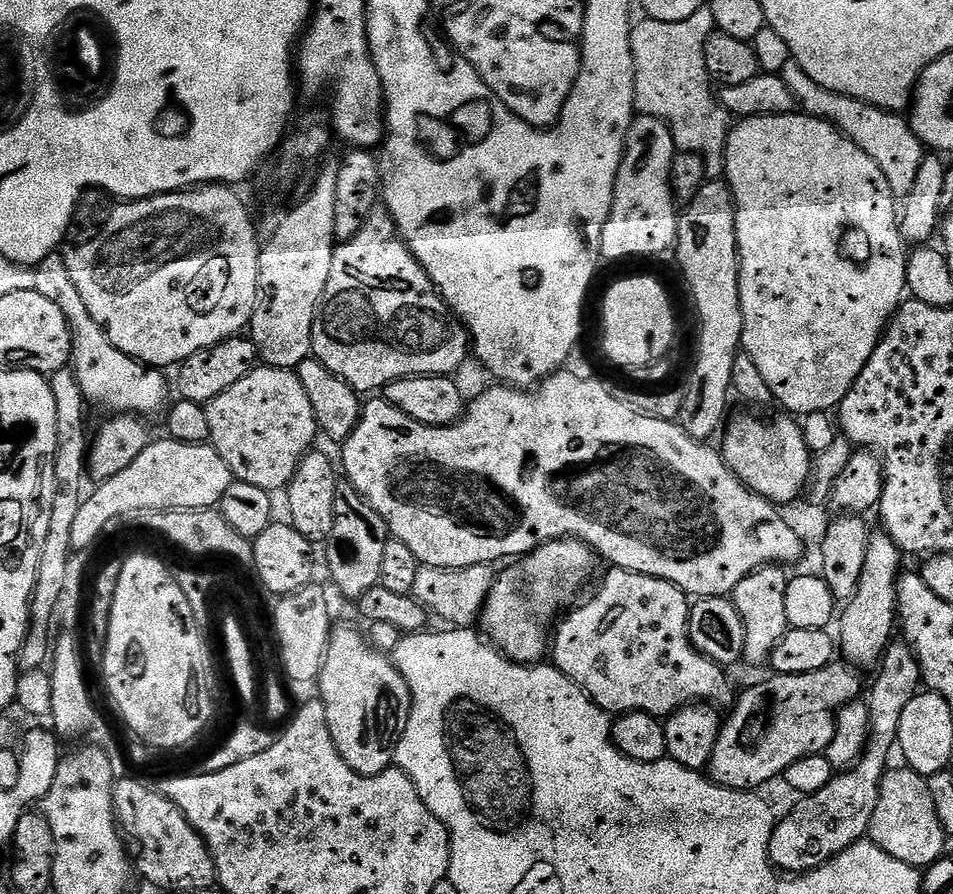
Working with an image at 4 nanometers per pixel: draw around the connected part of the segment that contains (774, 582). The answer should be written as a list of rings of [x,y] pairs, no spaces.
[[[769,566],[751,572],[730,593],[730,599],[742,614],[746,622],[746,650],[744,660],[752,664],[765,664],[771,661],[773,652],[780,644],[780,639],[790,631],[786,618],[786,598],[788,597],[789,573],[783,567]]]

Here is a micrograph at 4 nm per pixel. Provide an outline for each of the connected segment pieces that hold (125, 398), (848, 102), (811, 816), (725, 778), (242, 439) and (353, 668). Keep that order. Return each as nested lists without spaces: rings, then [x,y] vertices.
[[[59,251],[52,252],[42,262],[35,265],[35,291],[42,298],[50,298],[68,323],[72,331],[72,359],[70,367],[76,376],[78,386],[82,386],[82,394],[89,405],[105,408],[108,414],[135,414],[141,418],[149,418],[155,412],[163,413],[170,392],[170,380],[158,368],[150,368],[139,364],[134,358],[122,354],[106,338],[102,326],[90,318],[90,310],[82,303],[82,294],[78,294],[78,286],[74,286],[74,278],[70,278],[70,270],[66,270],[66,262]]]
[[[794,62],[785,66],[782,75],[803,115],[816,116],[819,120],[836,125],[863,152],[870,154],[874,162],[878,162],[886,182],[892,188],[893,196],[907,198],[911,195],[912,188],[916,185],[915,179],[919,168],[926,157],[926,148],[920,143],[920,139],[912,131],[911,123],[903,115],[887,112],[878,106],[862,102],[858,98],[838,94],[834,90],[826,90],[826,86],[818,86],[818,82],[811,80],[802,70],[802,66]]]
[[[893,643],[883,657],[884,673],[876,682],[872,690],[872,698],[867,699],[868,711],[872,713],[872,723],[870,725],[871,736],[868,747],[864,750],[859,764],[851,770],[841,771],[836,774],[831,782],[824,786],[822,790],[812,795],[805,795],[800,801],[801,804],[789,814],[785,820],[781,819],[777,823],[776,831],[772,833],[770,842],[769,857],[774,861],[775,867],[784,874],[803,874],[812,872],[816,868],[823,867],[836,856],[842,855],[848,848],[855,847],[869,835],[873,821],[876,819],[876,807],[880,801],[880,784],[884,781],[884,773],[889,771],[888,755],[898,740],[900,731],[900,719],[906,710],[906,706],[917,695],[922,684],[922,671],[917,654],[907,643]]]
[[[840,663],[827,664],[822,670],[814,670],[810,674],[786,674],[785,676],[772,674],[769,680],[746,689],[740,705],[738,700],[735,707],[731,709],[732,717],[729,720],[727,717],[723,721],[718,746],[712,755],[711,779],[721,784],[723,788],[760,790],[763,784],[770,783],[775,776],[783,777],[787,769],[800,759],[827,753],[836,734],[837,713],[860,696],[857,669],[847,663],[844,663],[845,665]]]
[[[257,366],[253,368],[242,382],[238,382],[230,390],[218,394],[206,405],[210,418],[210,444],[216,449],[232,471],[233,477],[241,484],[258,486],[269,494],[287,489],[292,476],[301,460],[308,455],[312,444],[318,437],[314,406],[310,406],[310,397],[296,376],[295,371],[286,368],[269,368]]]
[[[333,627],[332,637],[328,639],[328,653],[320,671],[318,698],[324,703],[330,734],[338,754],[354,770],[363,776],[377,776],[393,767],[396,744],[404,736],[408,715],[412,713],[412,692],[408,689],[406,678],[385,653],[372,647],[369,637],[356,628]]]

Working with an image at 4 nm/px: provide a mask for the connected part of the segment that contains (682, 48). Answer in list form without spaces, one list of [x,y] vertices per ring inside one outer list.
[[[711,7],[697,10],[682,22],[662,22],[651,18],[637,19],[632,26],[632,57],[636,71],[636,112],[642,116],[653,116],[663,120],[681,152],[693,152],[704,157],[709,177],[724,176],[724,148],[728,144],[728,133],[734,123],[733,117],[720,104],[714,91],[714,81],[708,75],[704,47],[708,37],[716,28]]]

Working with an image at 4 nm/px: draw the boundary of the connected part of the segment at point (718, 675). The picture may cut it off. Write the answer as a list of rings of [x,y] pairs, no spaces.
[[[613,567],[611,571],[612,573],[604,580],[604,589],[597,594],[596,601],[593,604],[588,604],[585,608],[577,607],[575,610],[569,611],[559,621],[559,624],[561,623],[560,629],[557,632],[555,629],[554,643],[550,648],[550,660],[556,669],[570,677],[580,689],[591,696],[592,701],[602,711],[609,714],[645,712],[657,718],[667,718],[673,712],[681,711],[689,706],[699,705],[701,702],[707,702],[712,706],[721,706],[720,704],[728,703],[728,705],[731,705],[733,703],[732,684],[728,681],[727,674],[724,673],[727,672],[725,665],[714,663],[710,658],[706,658],[700,652],[697,652],[696,647],[692,645],[692,630],[690,626],[692,621],[692,604],[688,593],[683,592],[678,585],[666,582],[662,578],[654,578],[653,576],[638,574],[637,572],[625,572],[624,569],[618,567]]]

